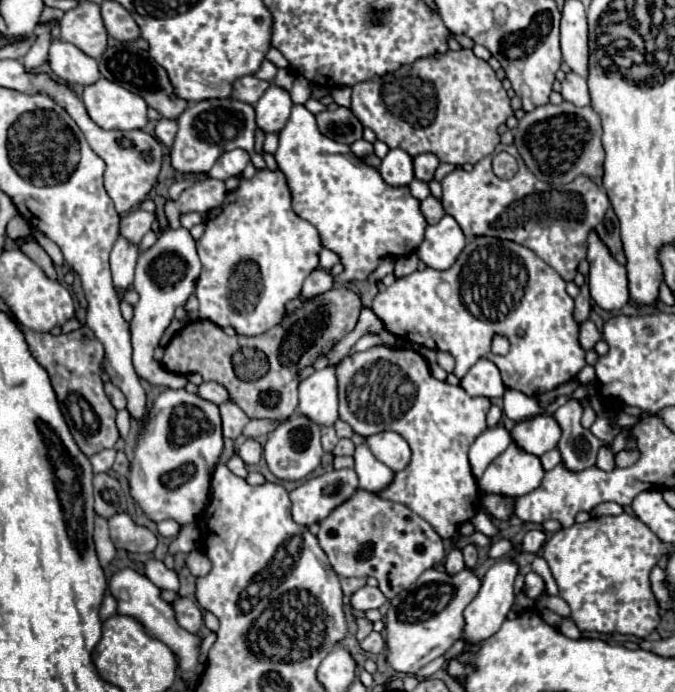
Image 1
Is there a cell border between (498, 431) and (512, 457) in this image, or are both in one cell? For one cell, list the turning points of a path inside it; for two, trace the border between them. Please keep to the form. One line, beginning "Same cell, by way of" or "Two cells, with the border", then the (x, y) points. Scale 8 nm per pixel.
Two cells, with the border (478, 481), (483, 477), (487, 466), (499, 454), (502, 454), (512, 441)

